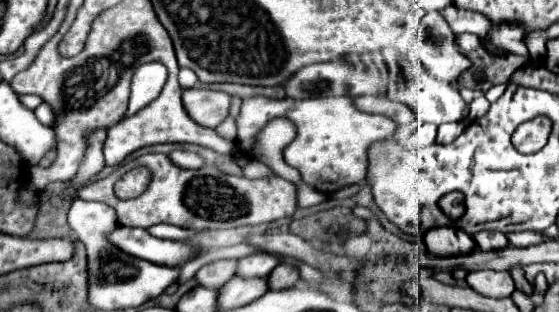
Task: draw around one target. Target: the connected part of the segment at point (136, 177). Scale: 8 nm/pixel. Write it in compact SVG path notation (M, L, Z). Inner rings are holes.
M137 167L127 172L116 184L116 194L120 198L136 198L144 192L151 180L151 174L145 167Z

